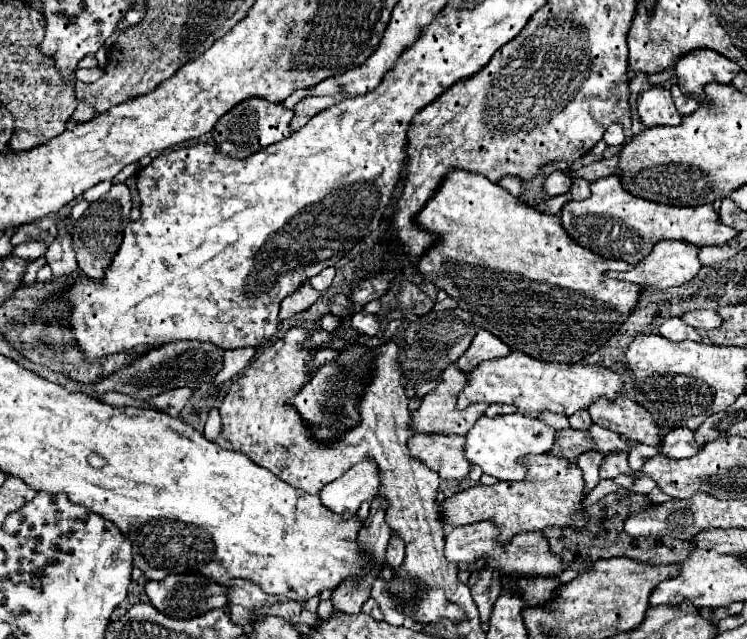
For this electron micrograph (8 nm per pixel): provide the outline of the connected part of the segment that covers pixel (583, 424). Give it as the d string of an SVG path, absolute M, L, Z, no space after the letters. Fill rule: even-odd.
M575 412L569 418L569 422L571 422L571 428L575 428L575 430L589 430L589 426L593 424L589 412Z

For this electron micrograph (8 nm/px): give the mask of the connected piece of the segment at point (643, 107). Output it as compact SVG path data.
M653 86L641 92L637 98L637 110L639 110L641 122L647 128L681 124L681 114L675 110L671 92L661 86Z

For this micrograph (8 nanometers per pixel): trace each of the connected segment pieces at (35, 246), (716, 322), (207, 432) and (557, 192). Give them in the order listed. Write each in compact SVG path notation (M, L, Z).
M25 242L25 244L19 244L17 248L13 248L11 254L7 256L15 256L15 258L19 258L19 260L23 260L23 262L29 264L29 262L37 260L39 256L45 256L45 252L47 252L47 244Z
M695 310L683 316L683 322L697 328L697 330L711 330L723 324L721 316L715 310Z
M213 400L213 407L210 408L208 413L208 418L204 426L204 435L210 440L214 441L219 435L219 430L221 430L221 418L217 409L218 402Z
M553 172L547 182L545 182L545 194L549 198L553 196L561 196L561 194L567 194L569 188L573 184L573 178L569 174L563 174L563 172Z

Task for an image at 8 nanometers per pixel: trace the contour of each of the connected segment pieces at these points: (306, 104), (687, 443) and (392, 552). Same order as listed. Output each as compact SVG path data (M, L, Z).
M321 96L321 98L303 98L295 108L293 108L293 118L291 118L291 132L297 132L299 128L303 128L315 114L319 114L321 110L337 104L339 100L343 100L347 96Z
M673 428L667 436L663 436L659 452L667 454L671 458L691 458L695 452L699 452L699 444L695 444L693 430L687 428Z
M391 536L391 542L389 542L389 548L387 548L387 566L389 568L399 568L399 564L403 562L405 558L405 544L403 544L403 538L399 536Z

